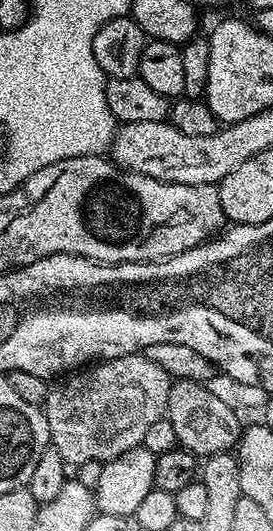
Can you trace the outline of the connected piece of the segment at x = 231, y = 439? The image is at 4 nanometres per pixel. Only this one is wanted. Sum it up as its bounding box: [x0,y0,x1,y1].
[165,378,240,460]

